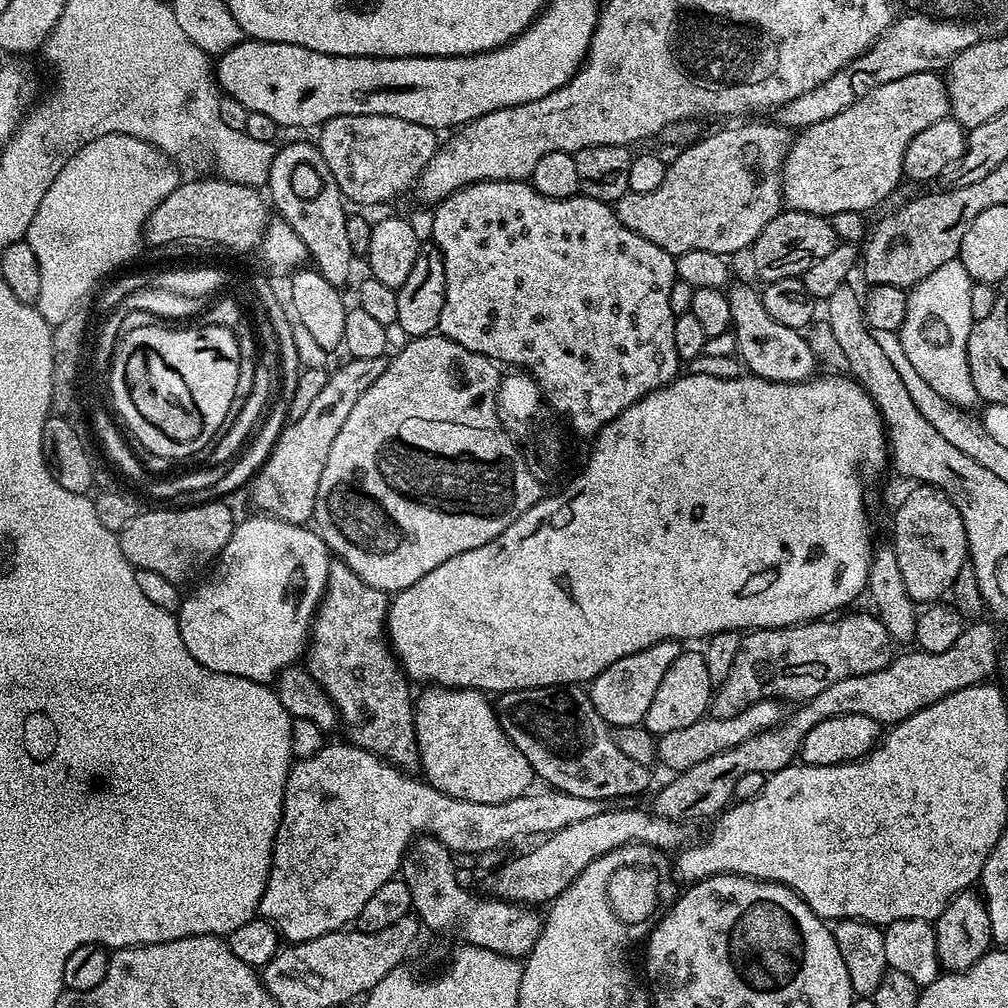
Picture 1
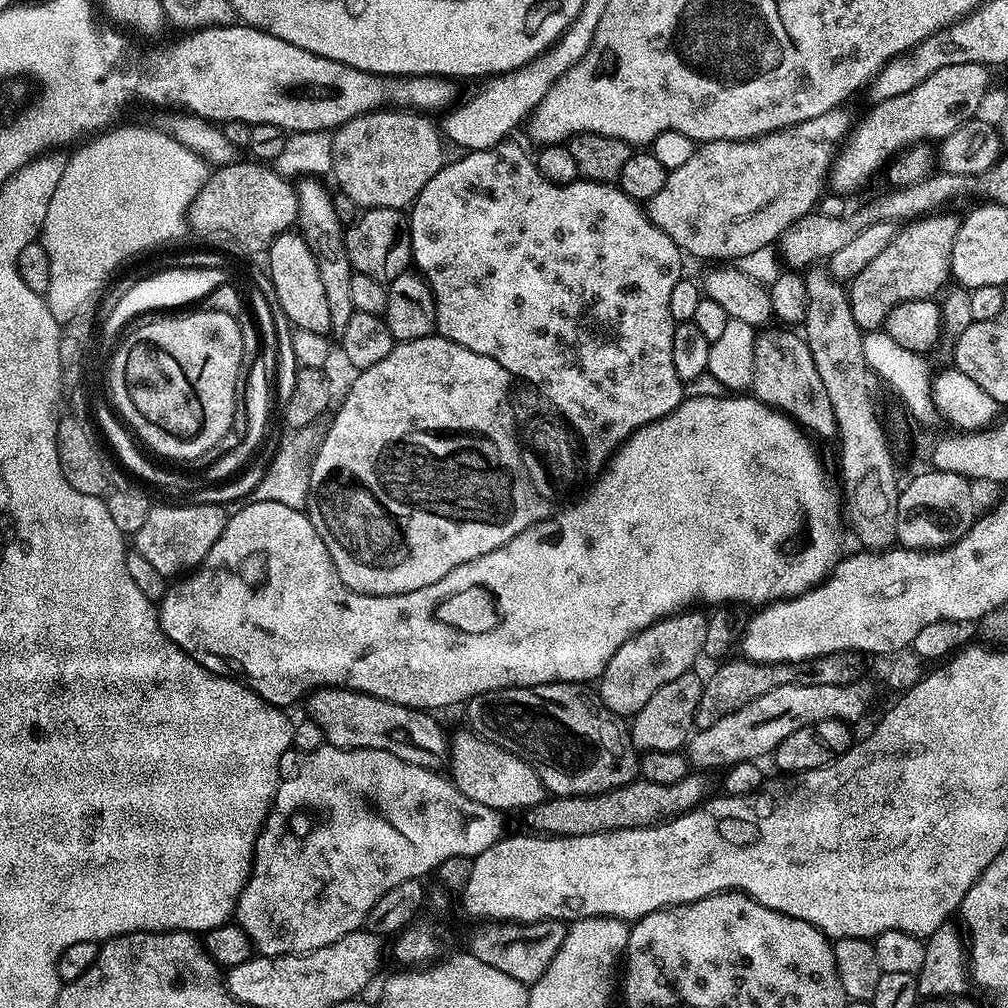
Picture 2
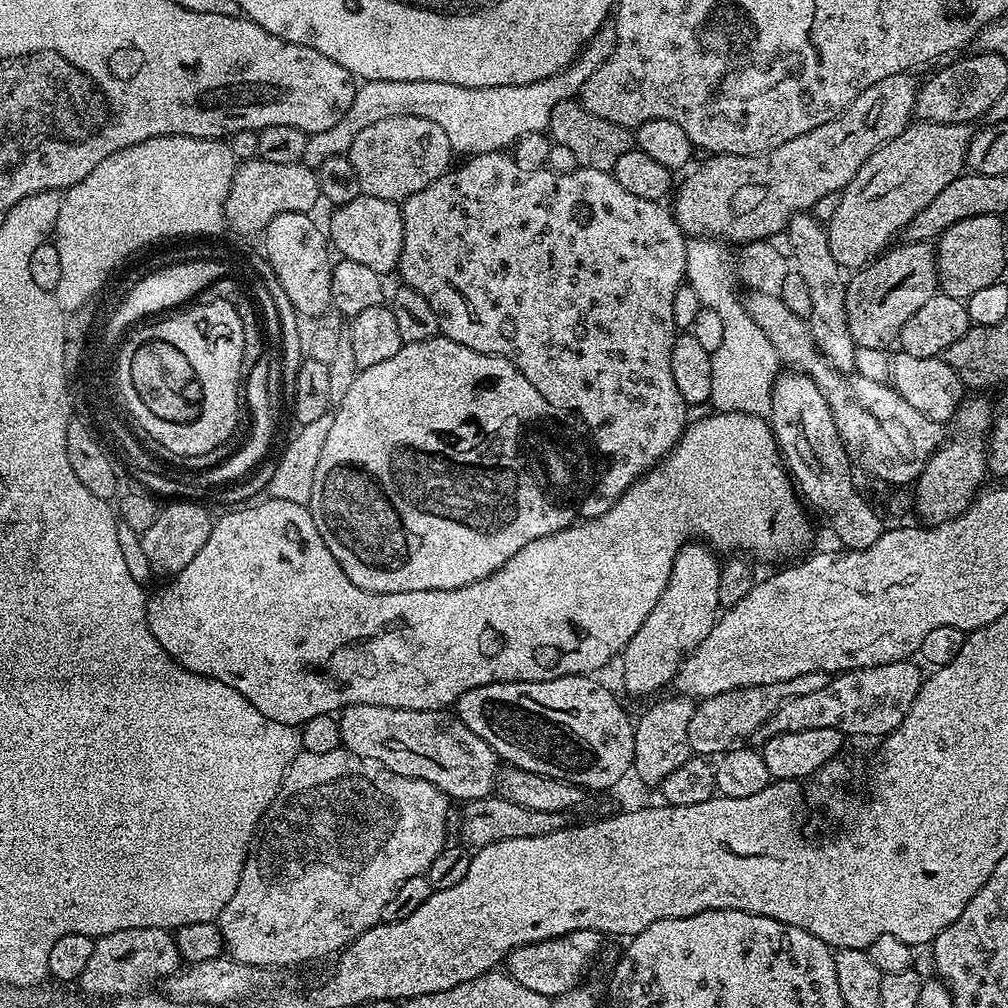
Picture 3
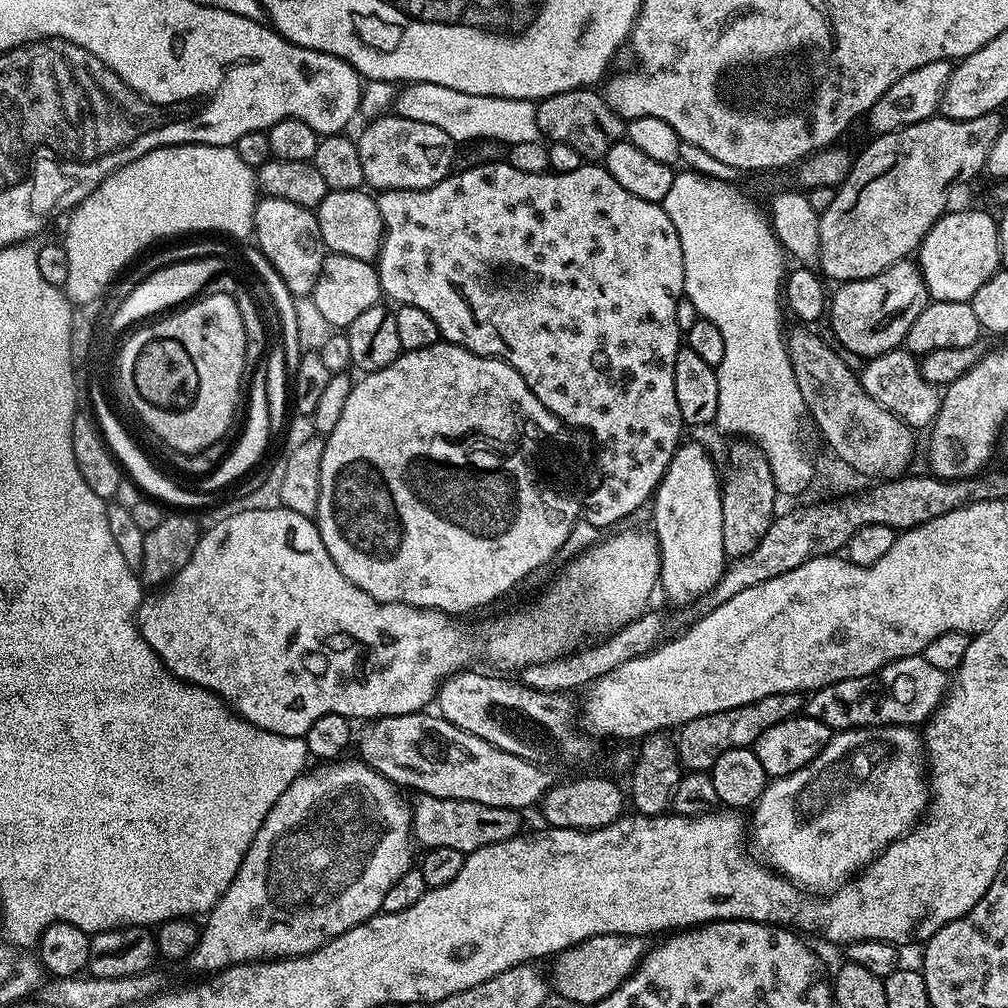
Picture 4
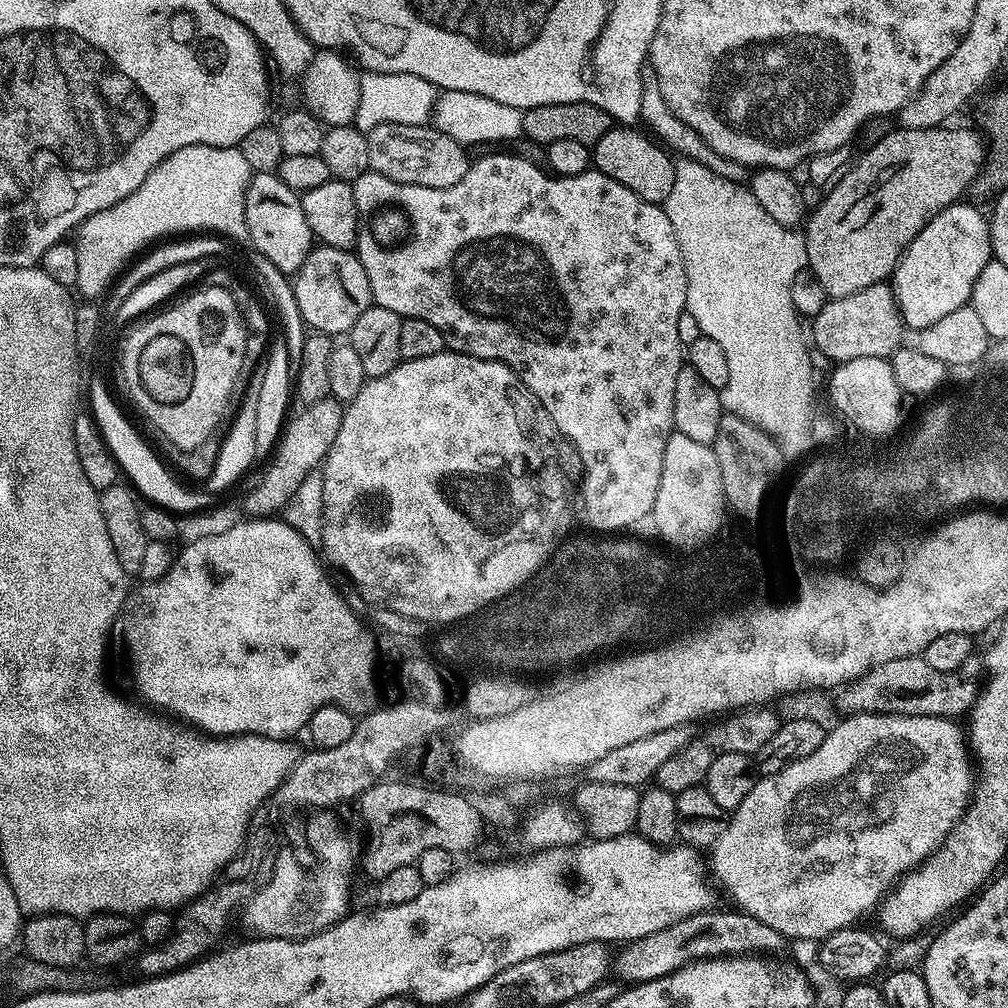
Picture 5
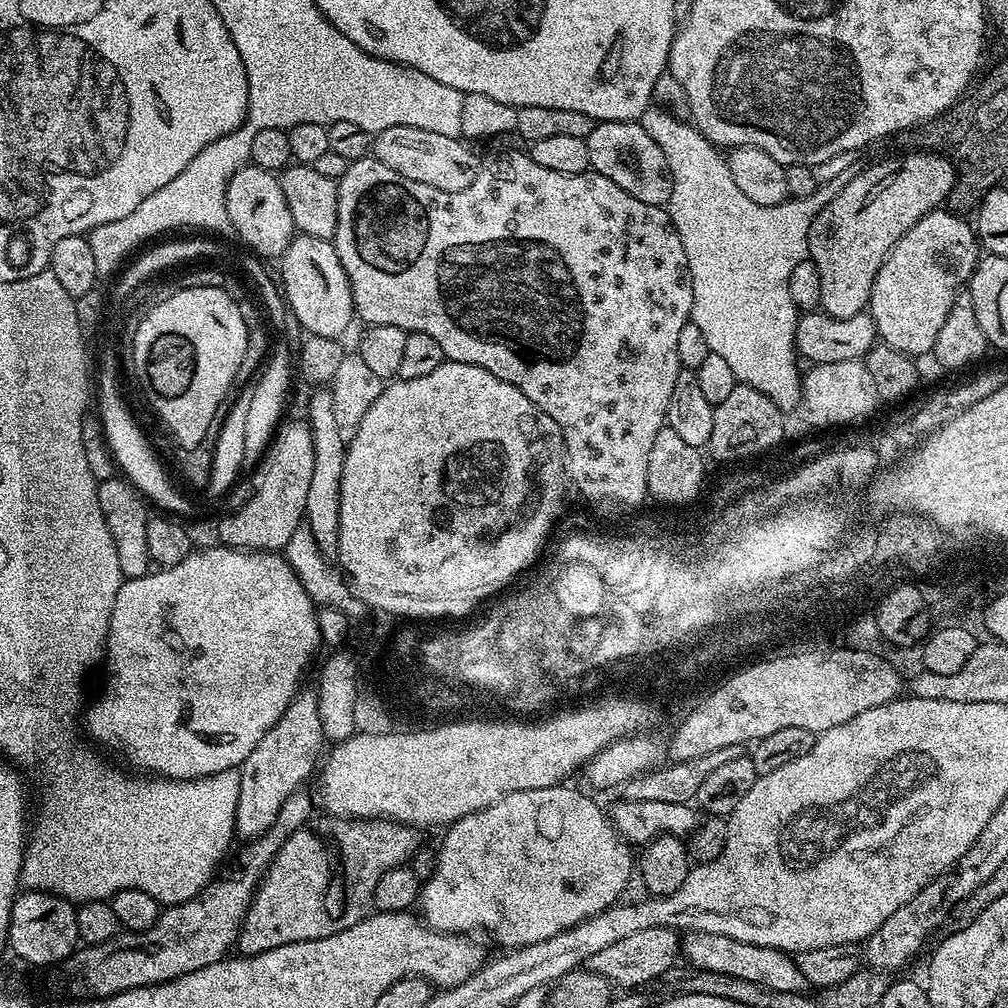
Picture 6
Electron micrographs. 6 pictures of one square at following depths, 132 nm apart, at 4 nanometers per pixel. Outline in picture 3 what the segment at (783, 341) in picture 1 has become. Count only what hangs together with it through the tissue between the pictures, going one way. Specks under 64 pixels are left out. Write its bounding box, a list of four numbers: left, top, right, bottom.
[770,371,886,552]

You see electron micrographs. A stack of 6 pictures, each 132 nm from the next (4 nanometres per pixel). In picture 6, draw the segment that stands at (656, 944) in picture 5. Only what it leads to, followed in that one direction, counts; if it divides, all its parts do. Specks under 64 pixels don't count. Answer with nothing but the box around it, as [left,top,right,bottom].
[682,930,810,993]

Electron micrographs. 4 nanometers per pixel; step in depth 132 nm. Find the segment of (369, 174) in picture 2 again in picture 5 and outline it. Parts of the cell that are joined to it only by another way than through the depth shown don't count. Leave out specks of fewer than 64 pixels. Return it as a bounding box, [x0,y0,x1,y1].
[367,124,470,188]

